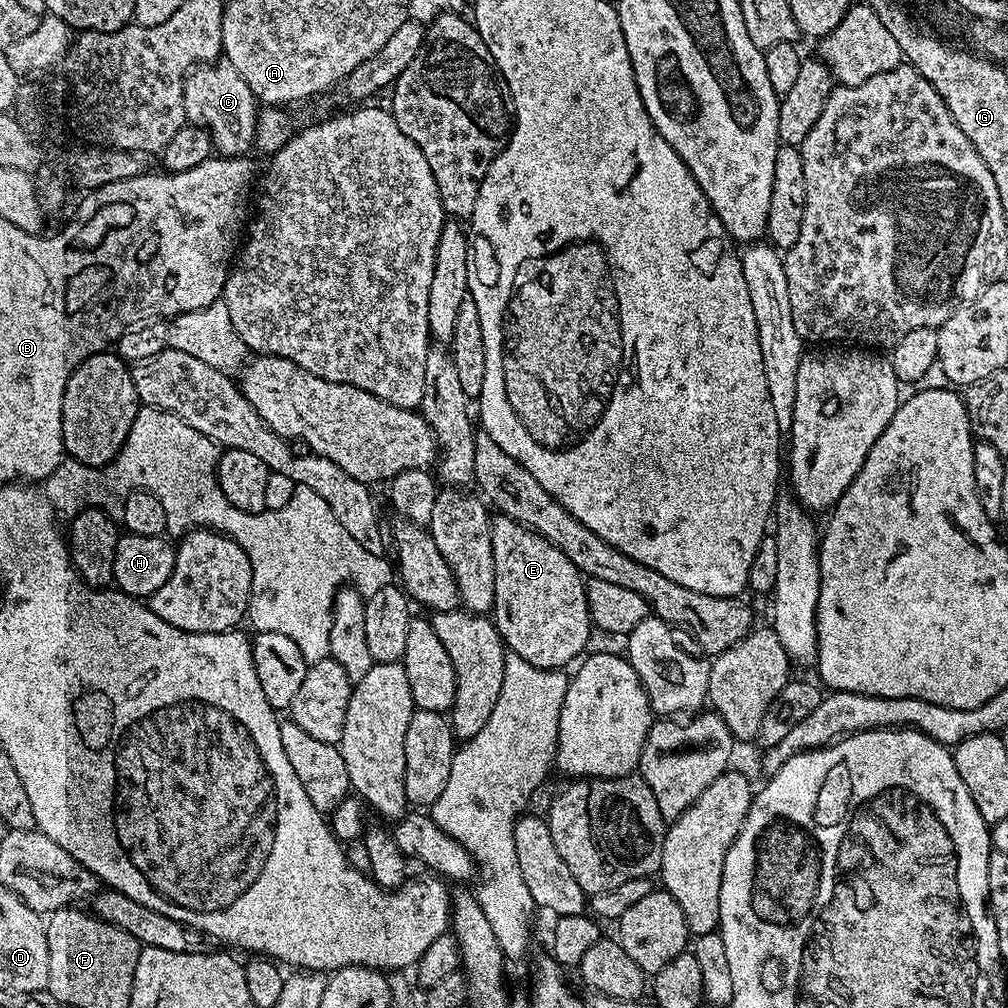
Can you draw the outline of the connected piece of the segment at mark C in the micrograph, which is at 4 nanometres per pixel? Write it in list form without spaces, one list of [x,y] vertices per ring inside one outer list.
[[[216,62],[211,68],[212,72],[200,70],[185,80],[183,94],[185,119],[208,132],[213,149],[219,155],[243,157],[255,141],[258,99],[250,86],[246,85],[242,74],[238,74],[238,70],[234,70],[232,64]]]

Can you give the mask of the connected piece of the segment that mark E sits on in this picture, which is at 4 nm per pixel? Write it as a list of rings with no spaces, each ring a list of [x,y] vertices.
[[[503,514],[493,515],[491,521],[496,629],[511,651],[531,664],[563,669],[564,664],[585,651],[588,635],[594,632],[584,593],[585,579],[563,550],[535,528],[519,524],[514,517]]]

